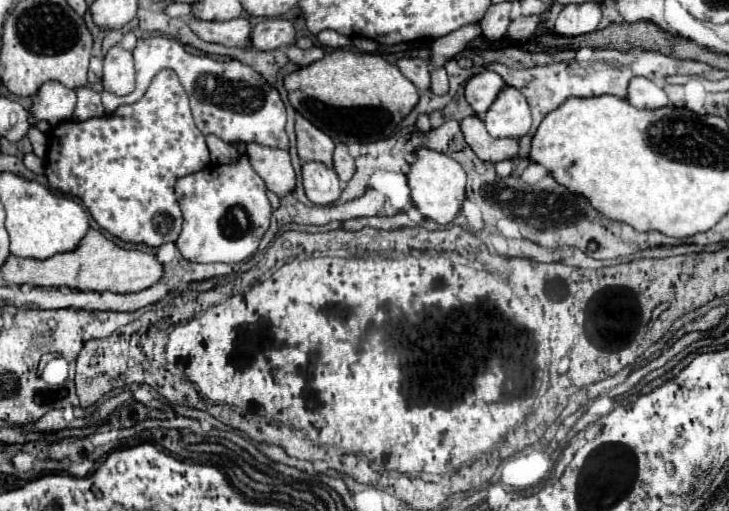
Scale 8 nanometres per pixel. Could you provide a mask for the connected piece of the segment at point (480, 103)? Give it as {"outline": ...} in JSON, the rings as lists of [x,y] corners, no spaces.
{"outline":[[[484,70],[476,76],[472,76],[466,84],[466,100],[474,108],[478,116],[484,116],[486,110],[492,106],[496,96],[506,88],[506,82],[502,76],[498,76],[492,70]]]}

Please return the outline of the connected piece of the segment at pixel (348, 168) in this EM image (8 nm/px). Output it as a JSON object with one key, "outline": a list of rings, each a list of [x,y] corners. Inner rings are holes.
{"outline":[[[336,144],[336,150],[334,150],[334,170],[336,170],[336,174],[340,176],[342,182],[348,182],[354,176],[354,172],[356,172],[354,158],[348,154],[348,148],[344,144]]]}

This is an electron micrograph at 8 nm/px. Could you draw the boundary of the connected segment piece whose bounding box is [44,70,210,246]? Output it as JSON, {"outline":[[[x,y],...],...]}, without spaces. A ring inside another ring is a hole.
{"outline":[[[162,70],[152,80],[148,92],[136,104],[120,106],[112,118],[90,118],[86,122],[68,120],[52,128],[48,154],[44,158],[46,178],[51,189],[80,198],[90,210],[92,218],[124,242],[144,242],[148,246],[162,246],[176,242],[182,230],[182,212],[174,198],[174,184],[180,176],[200,172],[210,162],[204,134],[196,128],[188,96],[172,70]]]}

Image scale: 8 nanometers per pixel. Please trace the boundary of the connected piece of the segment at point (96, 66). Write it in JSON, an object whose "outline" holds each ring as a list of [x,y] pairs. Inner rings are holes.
{"outline":[[[92,58],[90,60],[90,70],[88,70],[88,82],[94,84],[102,78],[102,60],[100,58]]]}

